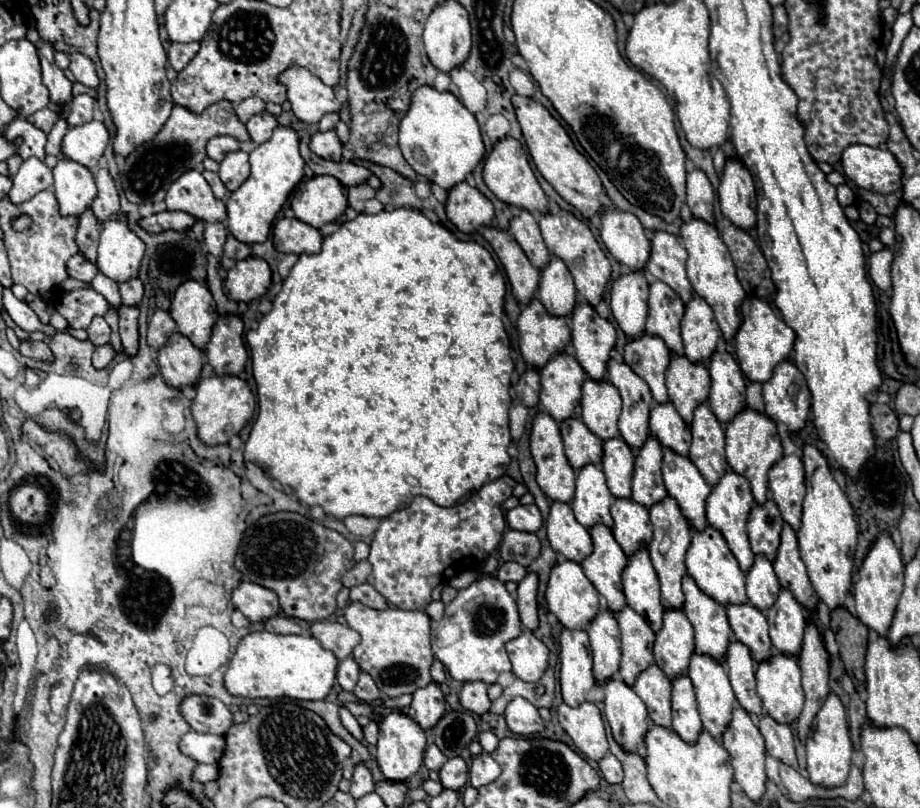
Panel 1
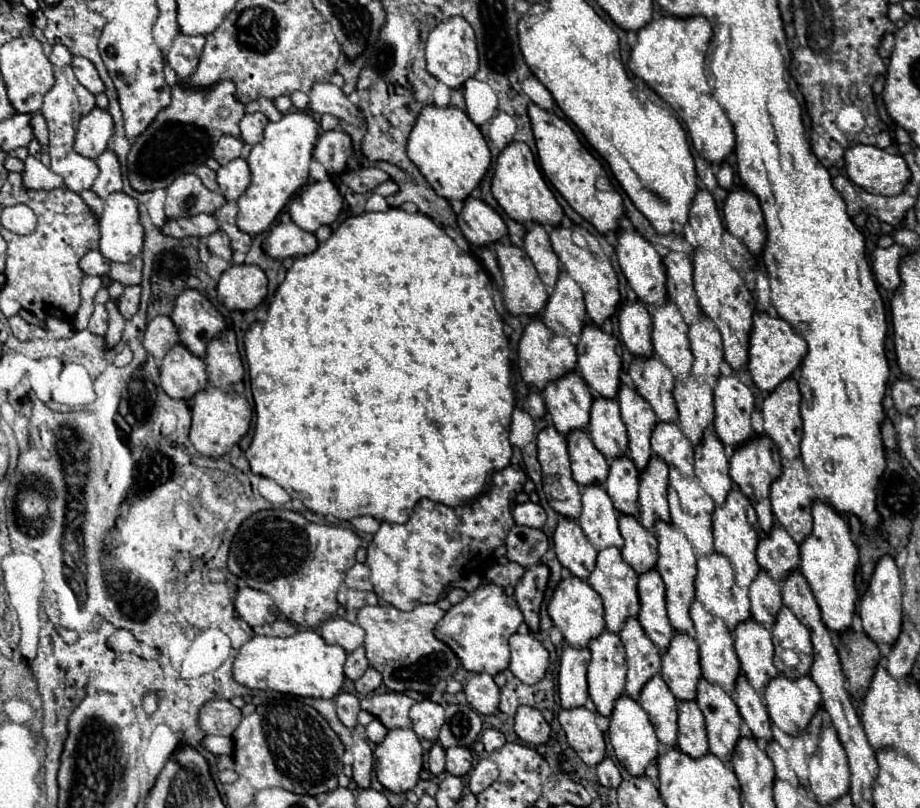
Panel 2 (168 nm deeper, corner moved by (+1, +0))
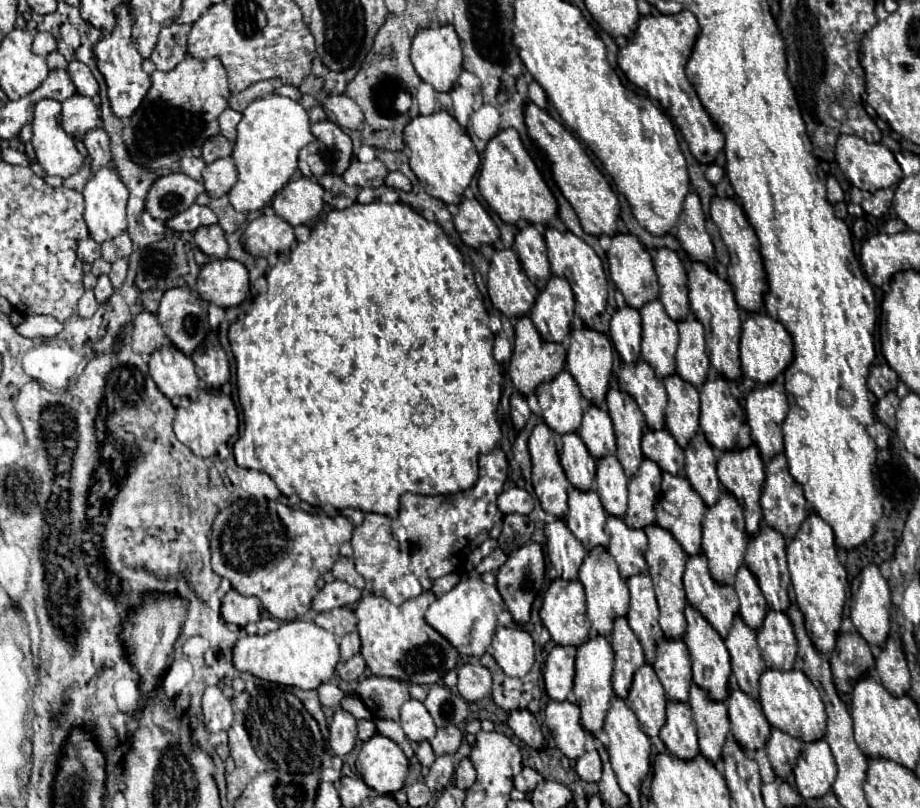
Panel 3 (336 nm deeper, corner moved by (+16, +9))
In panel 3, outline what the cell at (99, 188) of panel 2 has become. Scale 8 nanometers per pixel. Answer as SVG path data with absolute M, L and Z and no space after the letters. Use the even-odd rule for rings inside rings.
M94 129L84 137L84 145L86 151L92 159L90 169L100 169L100 165L112 165L112 157L110 157L110 139L108 133L104 129Z

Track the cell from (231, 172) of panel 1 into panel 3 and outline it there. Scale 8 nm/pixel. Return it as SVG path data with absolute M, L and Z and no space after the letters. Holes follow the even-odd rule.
M216 159L214 163L208 163L202 171L202 181L206 187L206 193L210 197L222 197L226 195L232 185L236 183L238 173L232 163L232 159Z

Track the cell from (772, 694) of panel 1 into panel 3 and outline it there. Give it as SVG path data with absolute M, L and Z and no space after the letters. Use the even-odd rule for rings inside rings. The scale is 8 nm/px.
M766 669L760 675L760 705L762 705L762 711L768 719L768 723L774 729L780 729L802 741L814 741L814 739L824 737L824 727L826 727L824 703L820 699L818 689L814 687L814 683L802 671Z

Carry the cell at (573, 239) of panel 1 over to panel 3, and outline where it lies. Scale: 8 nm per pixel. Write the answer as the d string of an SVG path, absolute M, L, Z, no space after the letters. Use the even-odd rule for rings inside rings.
M546 227L544 241L548 247L552 275L568 279L576 299L576 315L582 319L586 327L593 328L594 315L606 310L606 297L608 297L608 279L600 257L594 253L594 249L588 243L584 243L580 237L576 237L570 231L558 231L554 227Z

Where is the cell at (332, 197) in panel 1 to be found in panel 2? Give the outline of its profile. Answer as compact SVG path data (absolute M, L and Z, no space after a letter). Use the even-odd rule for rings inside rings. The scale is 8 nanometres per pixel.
M331 180L313 182L289 200L289 214L297 226L315 232L323 224L333 224L343 200Z

